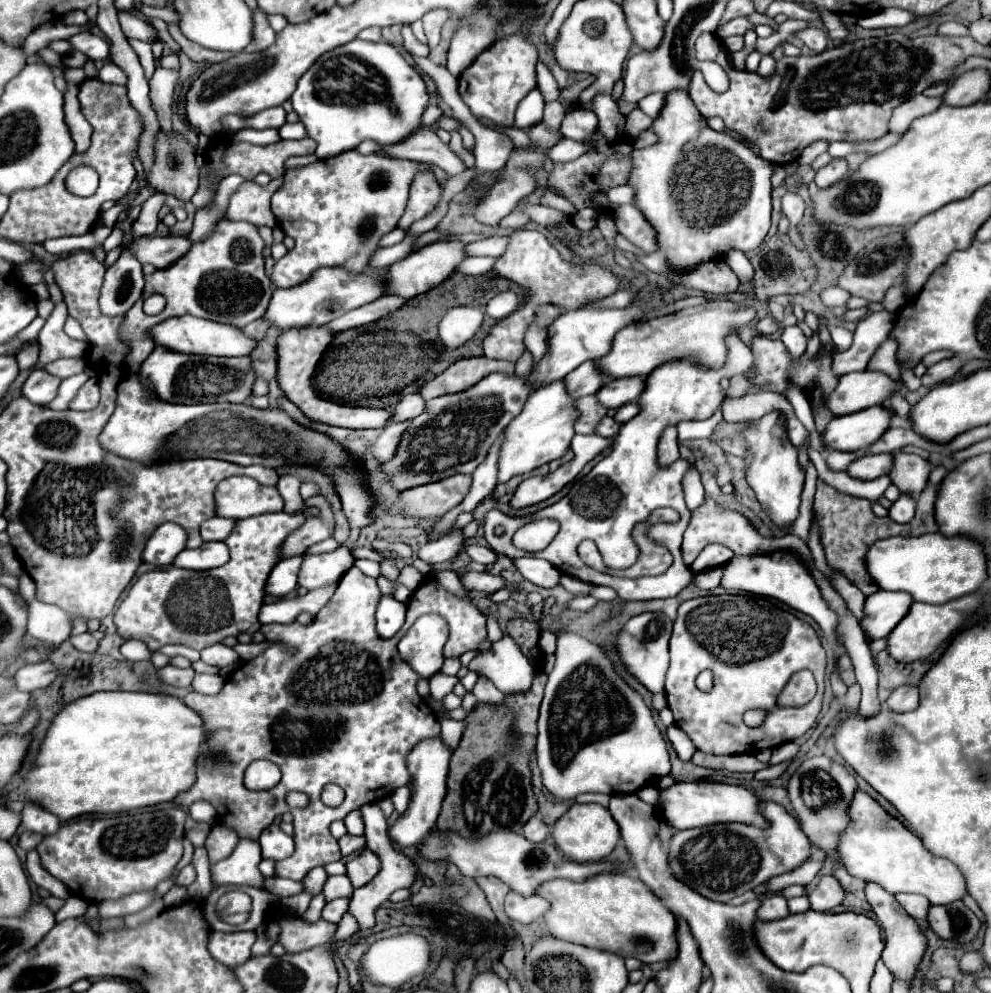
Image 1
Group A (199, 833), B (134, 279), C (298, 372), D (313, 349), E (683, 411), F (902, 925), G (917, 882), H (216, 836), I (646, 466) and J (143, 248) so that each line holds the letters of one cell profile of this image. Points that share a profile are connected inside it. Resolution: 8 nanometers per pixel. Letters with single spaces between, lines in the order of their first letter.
A
B
C D
E I
F
G
H
J

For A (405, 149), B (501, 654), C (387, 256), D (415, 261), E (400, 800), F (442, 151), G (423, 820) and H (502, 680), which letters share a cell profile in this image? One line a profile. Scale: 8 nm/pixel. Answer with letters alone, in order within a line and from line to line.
A F
B H
C
D
E
G

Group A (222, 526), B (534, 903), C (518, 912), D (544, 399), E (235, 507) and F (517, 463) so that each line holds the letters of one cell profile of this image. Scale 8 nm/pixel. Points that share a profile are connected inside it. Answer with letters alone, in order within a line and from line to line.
A
B C
D F
E

